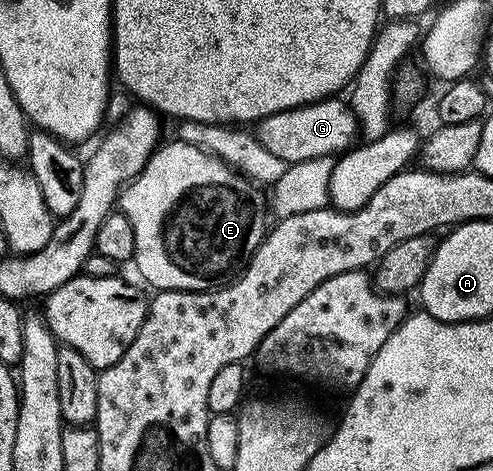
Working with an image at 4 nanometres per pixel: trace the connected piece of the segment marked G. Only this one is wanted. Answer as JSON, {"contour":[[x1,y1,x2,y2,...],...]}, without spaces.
{"contour":[[341,98,317,100,313,104,295,106,279,114,256,121,256,138,267,150,288,165,307,162,324,156,336,157,354,147,359,125,348,103]]}

